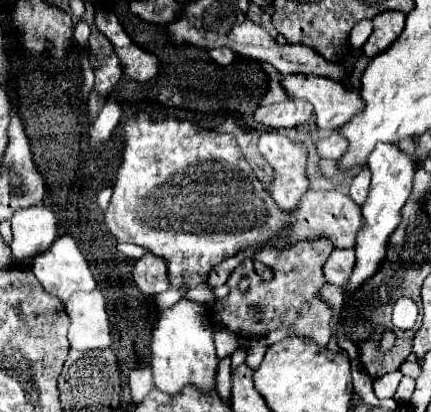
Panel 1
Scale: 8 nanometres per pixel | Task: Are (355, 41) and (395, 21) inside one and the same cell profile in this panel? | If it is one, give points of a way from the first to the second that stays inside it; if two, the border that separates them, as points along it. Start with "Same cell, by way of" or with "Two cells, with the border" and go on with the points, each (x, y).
Two cells, with the border (360, 52), (362, 46), (364, 46), (364, 44), (368, 41), (368, 38), (372, 35), (373, 22), (371, 21), (371, 19)

